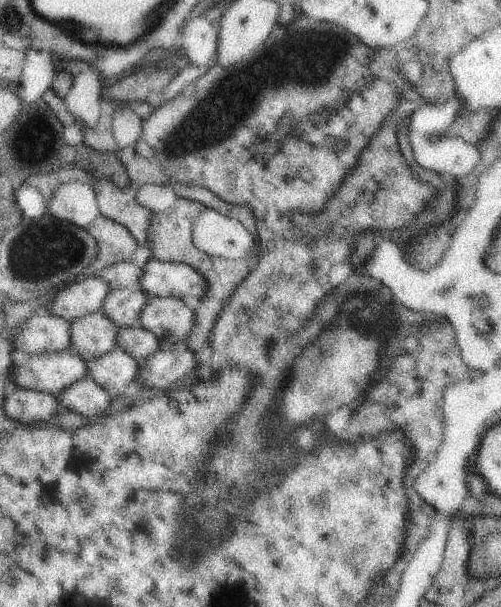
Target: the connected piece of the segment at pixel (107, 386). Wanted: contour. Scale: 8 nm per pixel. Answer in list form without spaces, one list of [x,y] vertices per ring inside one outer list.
[[[118,348],[85,361],[88,364],[86,377],[94,380],[104,390],[118,395],[123,395],[126,386],[132,384],[140,372],[138,361]]]

